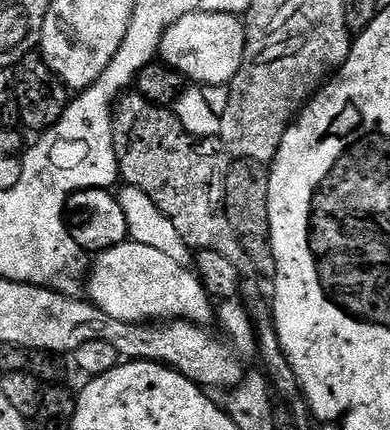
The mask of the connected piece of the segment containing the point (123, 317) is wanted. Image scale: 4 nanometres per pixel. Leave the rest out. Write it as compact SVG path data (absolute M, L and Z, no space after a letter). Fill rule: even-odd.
M133 241L116 244L97 256L90 271L89 302L116 321L145 323L185 319L188 323L209 324L212 319L212 296L204 289L190 267L176 265L172 257L148 245Z

